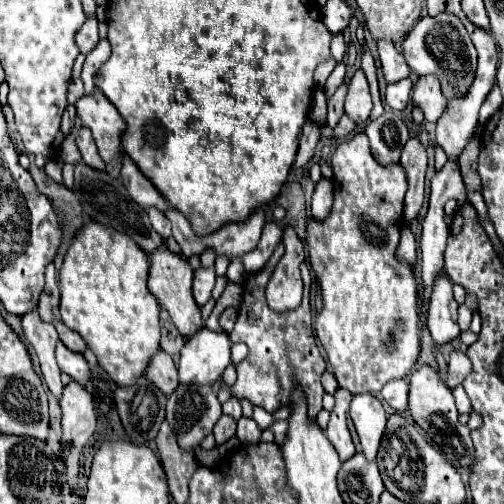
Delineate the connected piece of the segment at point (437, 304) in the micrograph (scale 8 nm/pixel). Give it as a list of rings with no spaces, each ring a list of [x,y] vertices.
[[[441,271],[433,279],[433,291],[429,299],[427,327],[435,343],[447,343],[455,339],[461,331],[457,325],[457,301],[453,299],[453,283],[447,273]]]

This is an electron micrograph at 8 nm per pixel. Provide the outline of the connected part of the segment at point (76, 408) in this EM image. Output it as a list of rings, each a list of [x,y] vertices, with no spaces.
[[[71,381],[63,389],[61,397],[61,427],[63,427],[63,443],[59,451],[59,459],[65,465],[65,477],[73,489],[79,479],[79,455],[87,445],[89,437],[95,431],[95,409],[91,395],[75,381]]]

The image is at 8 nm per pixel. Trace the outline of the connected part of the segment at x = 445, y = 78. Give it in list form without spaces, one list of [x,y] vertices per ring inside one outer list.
[[[439,13],[435,17],[427,15],[421,17],[415,27],[409,31],[409,35],[403,41],[403,57],[407,65],[417,75],[435,75],[441,81],[441,91],[447,101],[461,99],[467,95],[471,83],[475,81],[475,69],[477,69],[477,51],[471,43],[469,33],[465,31],[461,19],[457,19],[451,13]]]

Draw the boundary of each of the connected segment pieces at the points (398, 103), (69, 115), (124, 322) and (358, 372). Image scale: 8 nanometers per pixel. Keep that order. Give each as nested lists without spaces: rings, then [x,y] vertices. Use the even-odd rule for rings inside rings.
[[[403,79],[403,81],[387,85],[387,91],[385,91],[387,105],[391,109],[405,109],[407,101],[411,99],[411,87],[413,87],[411,79]]]
[[[69,105],[69,107],[65,109],[65,113],[63,113],[61,131],[63,131],[65,135],[69,135],[69,133],[71,133],[71,129],[73,129],[73,125],[75,125],[75,107],[73,107],[73,105]]]
[[[97,221],[87,223],[73,235],[59,271],[59,313],[63,323],[85,339],[87,347],[95,353],[99,365],[119,387],[131,385],[139,375],[143,375],[149,359],[159,349],[159,303],[155,295],[151,295],[151,291],[147,289],[147,275],[149,257],[141,251],[141,247],[127,233],[121,233]]]
[[[355,133],[351,139],[339,143],[339,147],[331,157],[331,167],[335,183],[333,209],[323,221],[309,217],[305,229],[309,261],[321,285],[321,299],[323,299],[323,311],[317,315],[315,333],[327,351],[339,387],[351,391],[353,395],[379,393],[387,381],[409,375],[420,353],[421,329],[414,267],[395,259],[399,229],[401,223],[404,223],[403,208],[408,189],[407,179],[405,171],[397,163],[391,167],[375,163],[365,133]],[[395,321],[403,323],[401,331],[395,329]]]

